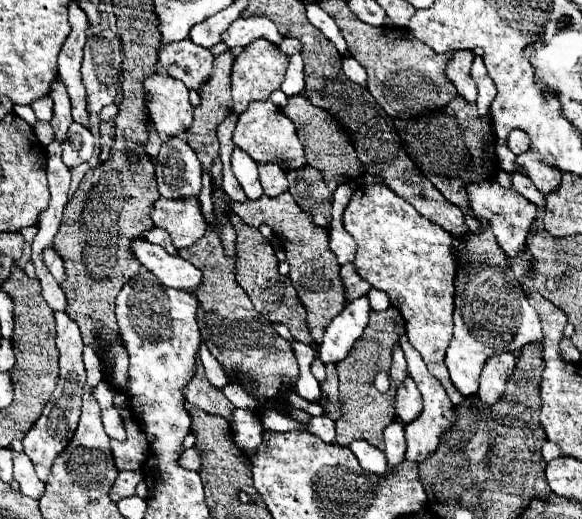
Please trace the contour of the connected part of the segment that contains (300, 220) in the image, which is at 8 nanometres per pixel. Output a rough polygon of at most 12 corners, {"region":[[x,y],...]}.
{"region":[[290,192],[232,202],[270,224],[306,308],[310,336],[346,306],[328,230]]}

